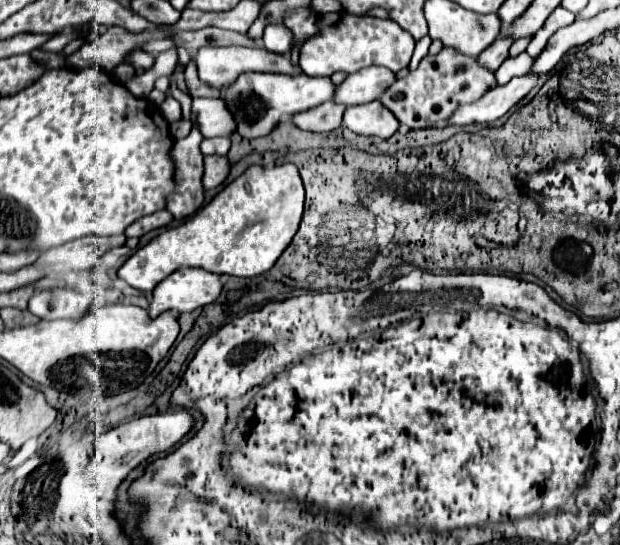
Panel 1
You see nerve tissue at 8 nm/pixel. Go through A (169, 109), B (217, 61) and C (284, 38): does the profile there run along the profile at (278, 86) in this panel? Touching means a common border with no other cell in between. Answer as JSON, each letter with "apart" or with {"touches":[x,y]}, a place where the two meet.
{"A":"apart","B":{"touches":[261,72]},"C":"apart"}

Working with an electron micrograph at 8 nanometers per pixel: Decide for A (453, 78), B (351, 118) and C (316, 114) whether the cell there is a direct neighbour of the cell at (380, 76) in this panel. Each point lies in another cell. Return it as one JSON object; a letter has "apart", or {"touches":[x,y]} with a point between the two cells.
{"A":{"touches":[387,88]},"B":{"touches":[363,103]},"C":{"touches":[339,103]}}

